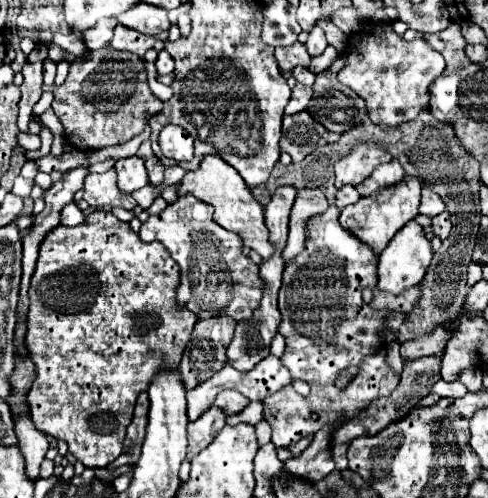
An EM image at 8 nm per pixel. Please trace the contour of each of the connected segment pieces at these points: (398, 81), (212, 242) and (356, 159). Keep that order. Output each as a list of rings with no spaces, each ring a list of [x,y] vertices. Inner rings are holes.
[[[365,24],[357,34],[349,36],[349,62],[339,72],[341,84],[355,90],[365,102],[373,124],[399,126],[427,108],[427,92],[433,80],[445,70],[445,60],[425,40],[407,42],[399,38],[391,24]]]
[[[191,194],[179,196],[161,214],[149,216],[147,222],[143,222],[139,236],[147,242],[159,240],[167,246],[173,260],[181,268],[177,300],[179,304],[185,302],[185,306],[195,312],[199,320],[215,316],[217,310],[223,310],[225,316],[231,316],[237,322],[253,316],[265,286],[259,276],[259,266],[251,258],[243,256],[243,240],[213,220],[213,208],[209,204]]]
[[[355,146],[347,156],[343,156],[335,164],[335,188],[341,188],[345,184],[357,186],[365,178],[369,178],[379,164],[391,160],[391,154],[383,152],[383,148],[379,146]]]

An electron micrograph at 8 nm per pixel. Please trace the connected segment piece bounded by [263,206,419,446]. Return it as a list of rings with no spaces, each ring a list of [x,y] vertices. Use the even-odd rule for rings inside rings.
[[[329,206],[319,216],[311,216],[307,228],[307,248],[291,260],[283,272],[283,284],[279,290],[279,312],[283,322],[279,332],[287,342],[281,356],[283,366],[291,372],[293,380],[307,382],[311,394],[301,396],[293,392],[291,386],[285,386],[269,400],[263,400],[263,414],[273,428],[271,442],[275,446],[295,444],[303,436],[315,434],[329,424],[353,420],[373,400],[391,396],[399,378],[391,376],[391,368],[385,364],[385,342],[377,332],[385,326],[383,316],[389,310],[411,312],[419,300],[417,286],[399,296],[387,296],[387,292],[377,290],[377,256],[367,248],[367,244],[355,240],[351,232],[341,228],[337,206]],[[367,288],[373,292],[369,304],[363,300],[363,290]],[[349,366],[355,366],[359,372],[347,388],[337,388],[337,376]],[[311,414],[317,414],[321,424],[317,424]]]

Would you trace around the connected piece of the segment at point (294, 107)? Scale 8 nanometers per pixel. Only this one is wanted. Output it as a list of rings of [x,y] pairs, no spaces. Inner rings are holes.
[[[297,82],[295,88],[293,88],[293,94],[291,94],[291,100],[289,100],[287,108],[285,108],[285,114],[297,114],[297,112],[307,110],[307,104],[309,104],[311,96],[313,96],[313,88],[303,86],[303,84]]]

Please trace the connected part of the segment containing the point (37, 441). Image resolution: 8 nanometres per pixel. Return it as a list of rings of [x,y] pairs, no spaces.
[[[21,416],[19,420],[15,420],[15,432],[19,438],[19,448],[27,462],[27,474],[31,476],[31,480],[37,480],[39,466],[41,466],[41,460],[45,458],[49,444],[47,444],[43,432],[39,432],[35,428],[35,424],[31,422],[29,416]]]

